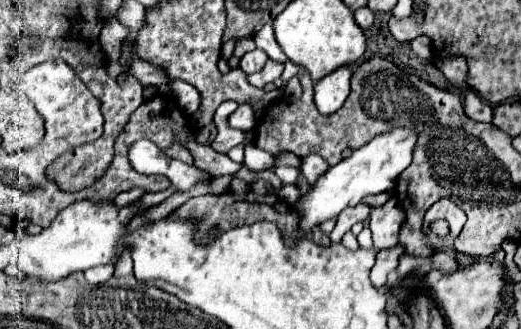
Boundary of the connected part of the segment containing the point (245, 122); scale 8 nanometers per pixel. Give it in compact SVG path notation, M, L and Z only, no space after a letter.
M241 104L231 116L229 116L229 126L249 132L255 128L255 112L251 110L249 104Z

